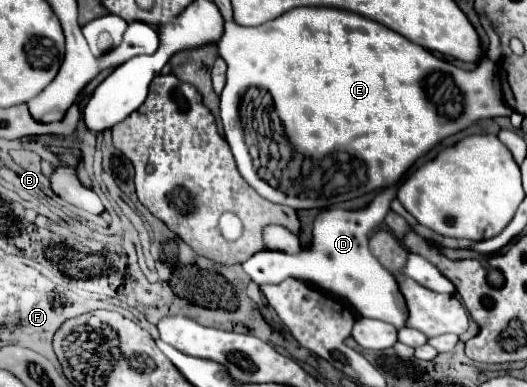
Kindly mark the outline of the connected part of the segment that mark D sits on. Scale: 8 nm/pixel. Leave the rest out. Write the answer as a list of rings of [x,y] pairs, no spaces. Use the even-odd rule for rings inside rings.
[[[383,189],[365,209],[347,211],[347,209],[325,209],[317,215],[313,223],[313,243],[309,249],[299,255],[287,255],[277,251],[259,251],[251,259],[243,263],[243,271],[257,283],[281,283],[287,277],[303,279],[311,285],[317,285],[323,291],[339,295],[347,299],[361,317],[379,319],[395,325],[397,329],[405,327],[409,317],[405,299],[399,291],[397,279],[391,271],[387,271],[369,251],[369,233],[375,231],[383,223],[383,217],[391,209],[389,203],[395,197],[397,189]]]

